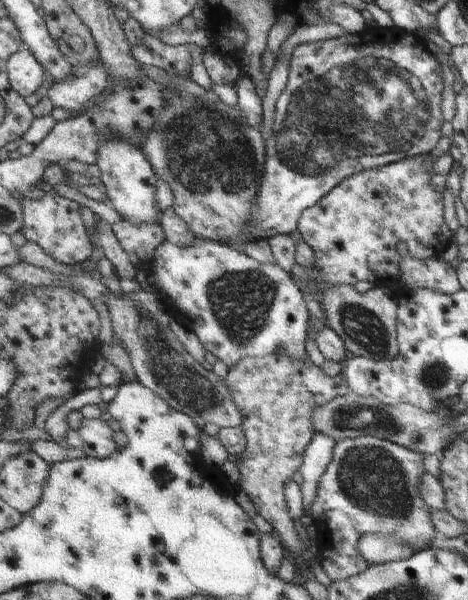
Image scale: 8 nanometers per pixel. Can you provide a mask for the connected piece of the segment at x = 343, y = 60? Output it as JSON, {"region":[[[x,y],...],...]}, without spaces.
{"region":[[[380,27],[369,28],[360,34],[341,34],[329,40],[298,45],[293,50],[290,60],[289,80],[275,104],[273,134],[267,140],[266,174],[262,180],[261,192],[258,193],[257,217],[254,218],[254,222],[250,222],[250,226],[246,229],[246,234],[250,234],[250,241],[268,241],[278,234],[288,235],[298,231],[302,214],[321,202],[322,198],[337,188],[342,180],[346,180],[354,174],[386,167],[404,159],[414,158],[414,156],[430,154],[438,146],[440,138],[444,137],[442,134],[442,124],[444,123],[442,118],[444,116],[442,116],[439,106],[442,102],[442,94],[444,94],[444,78],[442,78],[440,62],[436,62],[432,58],[432,54],[422,43],[401,44],[397,37],[396,27],[394,30],[381,29]]]}

